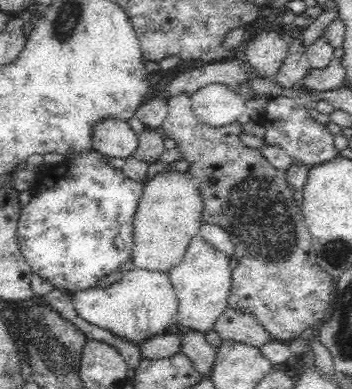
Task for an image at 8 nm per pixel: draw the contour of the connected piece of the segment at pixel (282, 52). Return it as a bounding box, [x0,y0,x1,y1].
[244,30,287,77]

